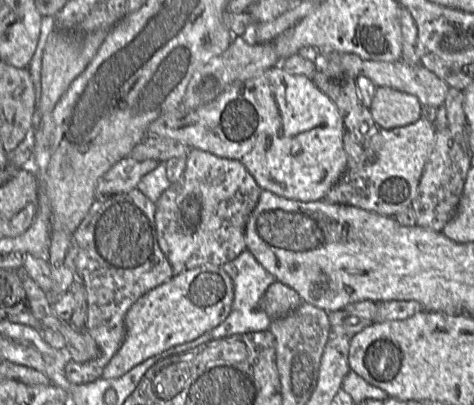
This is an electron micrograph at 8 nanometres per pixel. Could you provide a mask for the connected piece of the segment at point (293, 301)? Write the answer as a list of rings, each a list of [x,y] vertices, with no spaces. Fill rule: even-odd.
[[[276,280],[267,288],[259,308],[274,320],[291,313],[301,303],[302,299],[295,290]]]

